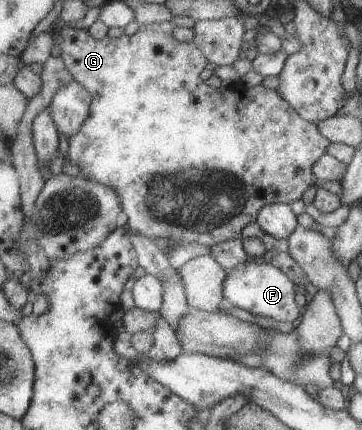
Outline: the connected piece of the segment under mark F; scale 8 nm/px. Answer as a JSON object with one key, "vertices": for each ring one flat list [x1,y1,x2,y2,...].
{"vertices":[[256,260,240,264,239,267,230,269,227,273,227,279,224,281,224,294,233,305,249,313,267,316,282,322,294,322,303,315,296,302,296,293,301,289,278,267]]}

